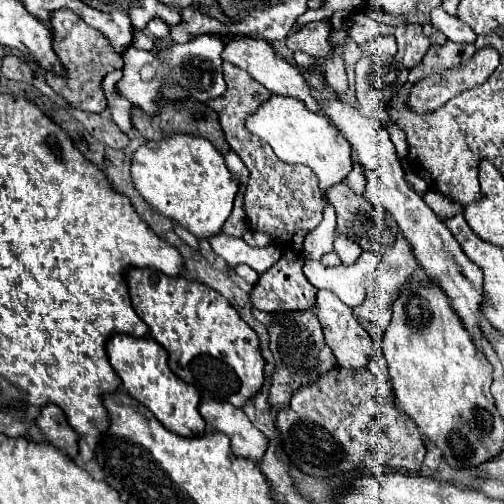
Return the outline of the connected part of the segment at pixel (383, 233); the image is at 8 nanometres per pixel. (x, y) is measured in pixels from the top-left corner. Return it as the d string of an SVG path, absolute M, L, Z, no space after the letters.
M338 182L334 186L328 188L328 200L336 210L336 234L338 236L346 236L350 240L354 240L356 244L362 246L362 250L374 250L376 246L388 246L388 242L392 242L392 238L396 238L398 234L398 226L396 220L386 212L380 212L376 206L372 206L372 202L368 202L364 196L356 194L348 182Z

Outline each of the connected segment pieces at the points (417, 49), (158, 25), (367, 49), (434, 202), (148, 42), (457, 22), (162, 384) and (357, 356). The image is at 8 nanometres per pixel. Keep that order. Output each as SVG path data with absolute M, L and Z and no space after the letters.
M414 24L394 26L394 36L398 40L398 56L396 56L396 60L406 68L418 66L422 62L424 54L428 52L428 48L430 48L430 42L422 34L420 26L414 26Z
M152 20L148 26L146 26L146 32L154 38L164 38L168 36L168 24L164 24L162 20Z
M378 36L378 38L362 44L362 52L370 54L370 56L394 56L396 40L394 40L394 36Z
M432 190L424 194L424 200L426 200L426 204L428 204L440 218L450 216L450 214L454 214L454 212L462 212L462 208L456 206L456 202L452 202L450 198L442 198L442 194L436 194L436 192L432 192Z
M134 30L132 46L134 48L144 48L144 50L154 50L154 40L150 36L146 36L142 30Z
M434 8L430 12L430 20L452 42L474 42L476 40L476 34L470 30L470 26L466 26L460 18L446 14L442 8Z
M114 334L106 344L106 352L112 368L122 380L122 388L144 404L168 430L180 436L200 436L206 430L206 422L198 412L198 390L172 374L168 368L168 352L156 340L148 336L134 338L128 334Z
M318 290L316 314L322 322L324 334L328 338L328 346L332 346L332 352L334 352L338 364L342 368L362 368L362 366L366 366L368 360L370 360L368 352L372 350L372 338L358 324L358 320L352 316L352 308L348 308L344 302L340 302L340 298L336 298L336 294L332 294L328 290Z

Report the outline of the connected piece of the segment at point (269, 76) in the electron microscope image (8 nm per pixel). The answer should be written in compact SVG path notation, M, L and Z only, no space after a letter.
M234 38L226 44L224 52L222 52L222 58L226 62L232 62L236 64L238 68L246 70L248 74L252 74L252 78L256 78L262 86L266 86L272 94L280 94L280 96L292 96L292 98L300 98L304 100L304 104L308 106L308 110L312 112L320 112L322 104L312 96L312 90L304 78L304 70L298 68L296 64L284 60L282 56L278 56L274 52L274 46L266 40L252 40L252 38Z

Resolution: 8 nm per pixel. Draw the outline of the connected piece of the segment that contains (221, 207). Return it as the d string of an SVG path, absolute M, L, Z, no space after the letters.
M186 134L142 144L134 152L130 172L134 188L152 206L152 210L180 224L198 240L210 240L222 230L238 192L238 184L230 176L224 156L216 152L208 140Z

